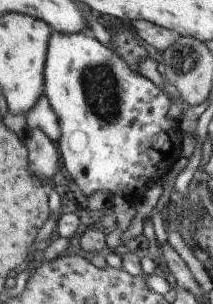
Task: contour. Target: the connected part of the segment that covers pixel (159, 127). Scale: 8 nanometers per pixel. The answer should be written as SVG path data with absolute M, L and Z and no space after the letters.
M56 30L52 32L51 38L47 43L43 93L48 98L53 112L56 112L57 121L60 124L61 135L58 147L60 147L62 163L64 163L64 167L68 171L66 176L75 181L76 185L82 190L82 193L88 197L94 191L106 189L106 191L111 192L108 196L109 199L118 190L123 190L122 192L127 200L137 201L138 199L142 199L142 195L149 185L154 183L154 181L158 181L162 175L166 174L180 156L182 150L181 127L178 125L177 119L168 119L168 109L170 109L170 105L172 104L171 99L147 77L134 73L130 69L130 66L114 50L110 49L107 45L102 45L88 30L71 34L60 33Z

